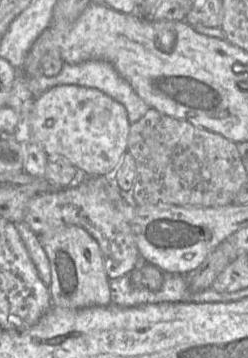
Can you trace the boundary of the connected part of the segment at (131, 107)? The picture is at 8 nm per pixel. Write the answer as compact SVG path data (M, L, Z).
M90 60L79 64L63 63L61 71L53 77L47 77L39 73L26 78L27 83L35 95L39 95L59 85L79 85L98 89L114 100L124 105L130 124L138 121L150 109L150 106L135 92L132 86L123 79L114 67L103 60Z

